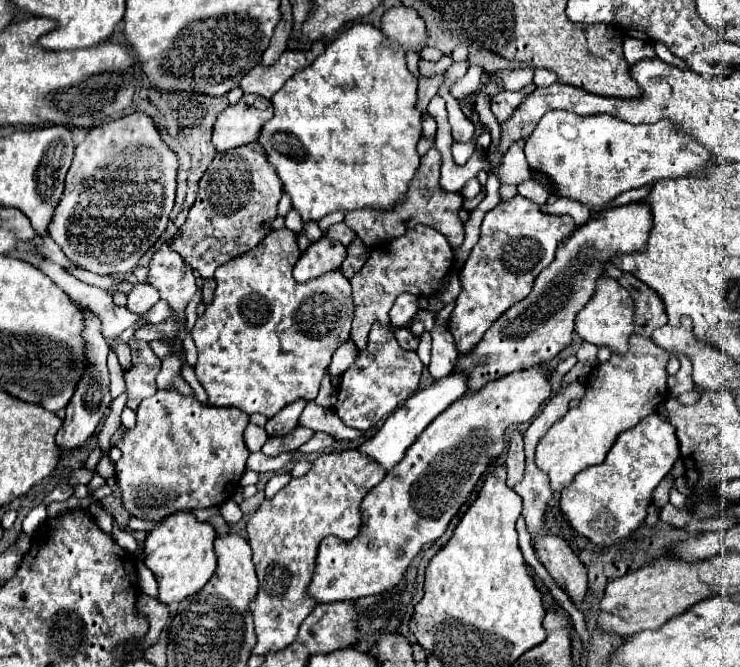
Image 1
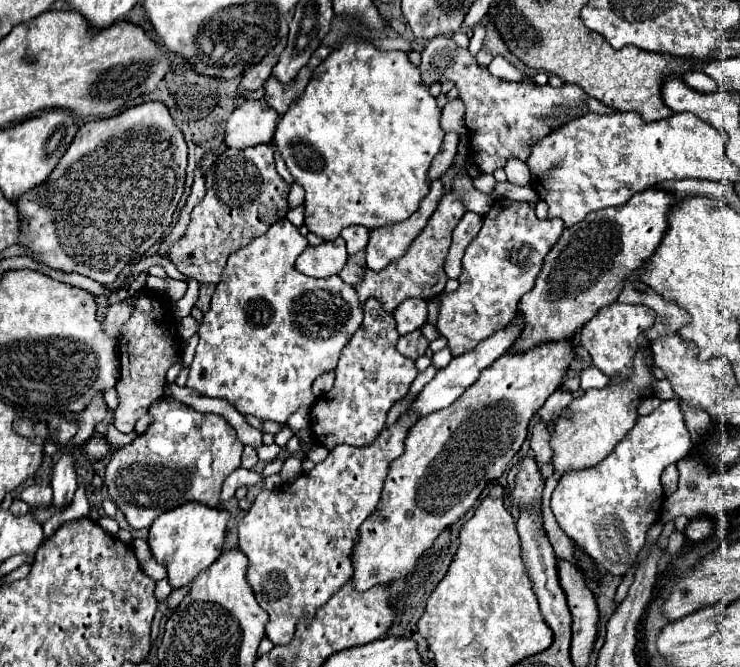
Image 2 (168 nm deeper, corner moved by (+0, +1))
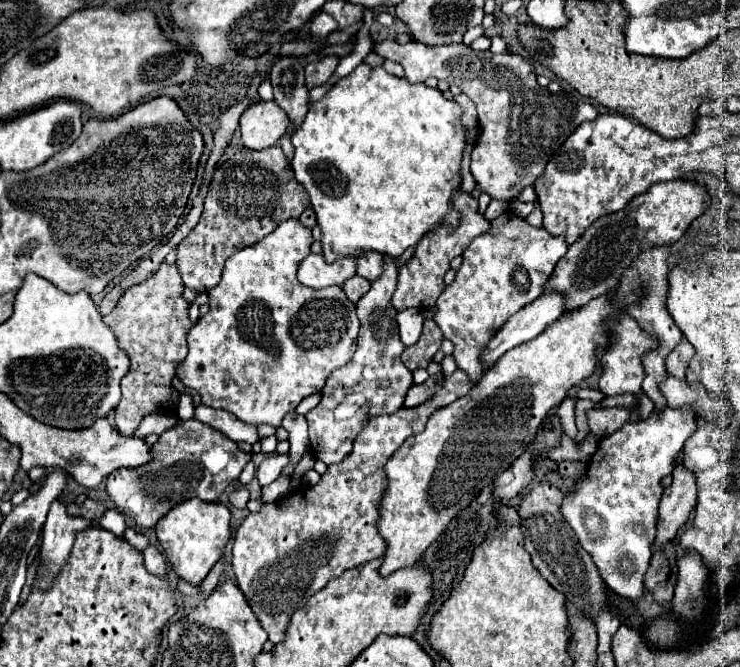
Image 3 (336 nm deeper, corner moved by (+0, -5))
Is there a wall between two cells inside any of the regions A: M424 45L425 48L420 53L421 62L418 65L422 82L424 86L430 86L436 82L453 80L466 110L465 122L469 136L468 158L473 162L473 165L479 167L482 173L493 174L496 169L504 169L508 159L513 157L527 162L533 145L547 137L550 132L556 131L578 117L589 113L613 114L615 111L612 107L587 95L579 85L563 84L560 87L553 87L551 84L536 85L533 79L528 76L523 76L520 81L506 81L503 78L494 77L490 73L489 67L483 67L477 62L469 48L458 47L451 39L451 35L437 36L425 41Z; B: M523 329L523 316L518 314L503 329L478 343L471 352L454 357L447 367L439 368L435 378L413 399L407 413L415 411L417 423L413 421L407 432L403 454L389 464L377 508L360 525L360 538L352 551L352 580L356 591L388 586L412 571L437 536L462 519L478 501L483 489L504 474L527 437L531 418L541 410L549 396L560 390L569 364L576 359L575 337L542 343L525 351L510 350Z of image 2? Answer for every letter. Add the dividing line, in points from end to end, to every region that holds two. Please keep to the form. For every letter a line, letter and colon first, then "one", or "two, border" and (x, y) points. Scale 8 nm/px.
A: one
B: two, border (509, 350), (489, 364), (476, 380), (451, 404), (427, 415), (417, 417)

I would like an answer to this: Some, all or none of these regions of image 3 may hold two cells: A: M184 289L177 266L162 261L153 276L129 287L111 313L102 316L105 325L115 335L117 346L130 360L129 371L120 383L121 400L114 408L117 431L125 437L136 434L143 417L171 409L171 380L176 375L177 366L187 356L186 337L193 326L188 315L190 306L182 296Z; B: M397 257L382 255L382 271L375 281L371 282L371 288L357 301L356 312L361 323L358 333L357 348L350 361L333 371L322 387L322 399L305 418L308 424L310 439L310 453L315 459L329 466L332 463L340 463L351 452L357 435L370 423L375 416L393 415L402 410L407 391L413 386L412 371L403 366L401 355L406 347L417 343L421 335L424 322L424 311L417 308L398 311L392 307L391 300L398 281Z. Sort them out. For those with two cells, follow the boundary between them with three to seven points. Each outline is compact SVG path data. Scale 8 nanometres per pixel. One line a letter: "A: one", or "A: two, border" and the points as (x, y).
A: one
B: two, border (398, 312), (395, 315), (398, 335), (406, 346)

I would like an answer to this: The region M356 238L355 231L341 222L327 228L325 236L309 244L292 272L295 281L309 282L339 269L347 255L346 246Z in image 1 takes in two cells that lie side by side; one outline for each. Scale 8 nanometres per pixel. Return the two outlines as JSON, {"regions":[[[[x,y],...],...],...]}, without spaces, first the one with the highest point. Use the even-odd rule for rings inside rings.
{"regions":[[[[344,222],[329,226],[327,232],[325,232],[325,236],[331,238],[331,240],[341,242],[345,247],[350,245],[350,243],[354,241],[354,238],[356,238],[355,231],[351,230],[351,227],[344,224]]],[[[327,236],[309,244],[309,248],[298,258],[292,272],[295,281],[309,282],[339,269],[347,255],[344,244]]]]}

